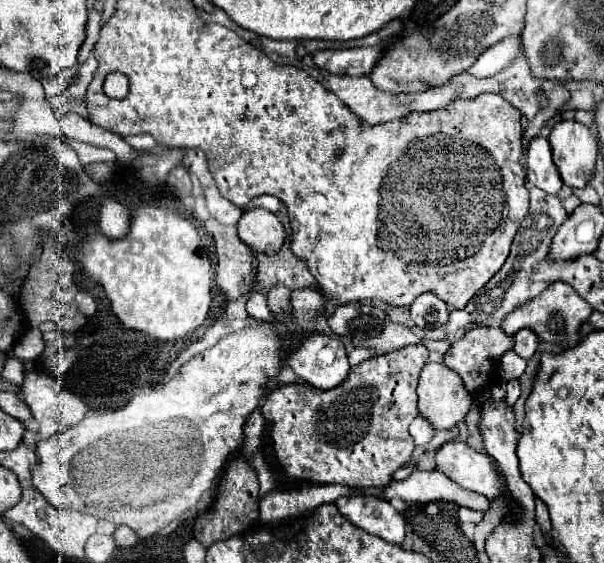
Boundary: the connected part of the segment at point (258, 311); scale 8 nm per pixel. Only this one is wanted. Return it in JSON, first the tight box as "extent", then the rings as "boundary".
{"extent":[246,291,270,321],"boundary":[[[260,291],[250,293],[250,297],[248,297],[248,301],[246,301],[246,311],[248,311],[248,315],[252,315],[254,319],[260,319],[260,321],[270,319],[270,309],[268,309],[268,305],[266,305],[266,295],[262,295]]]}

